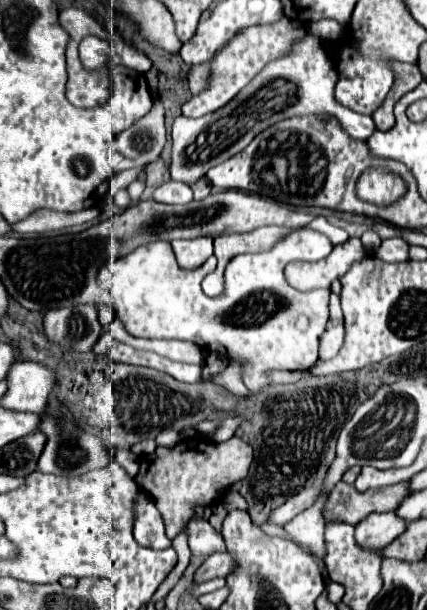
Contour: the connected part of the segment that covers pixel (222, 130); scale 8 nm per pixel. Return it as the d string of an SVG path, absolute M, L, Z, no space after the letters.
M307 33L306 37L294 43L292 51L272 61L258 73L228 105L222 109L198 117L188 119L184 115L176 117L172 125L172 165L170 173L174 181L192 185L206 171L218 163L240 153L254 135L262 133L270 125L290 117L318 117L318 119L336 119L340 127L350 133L356 141L366 141L374 133L376 127L372 117L358 115L348 107L340 105L334 99L334 85L336 85L336 69L330 57L326 57L326 49L322 47L320 39Z

